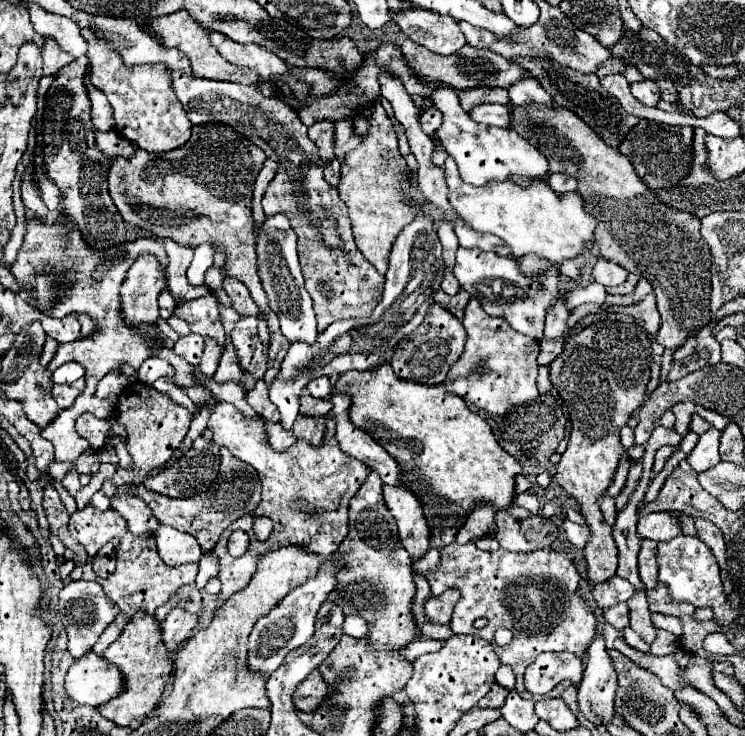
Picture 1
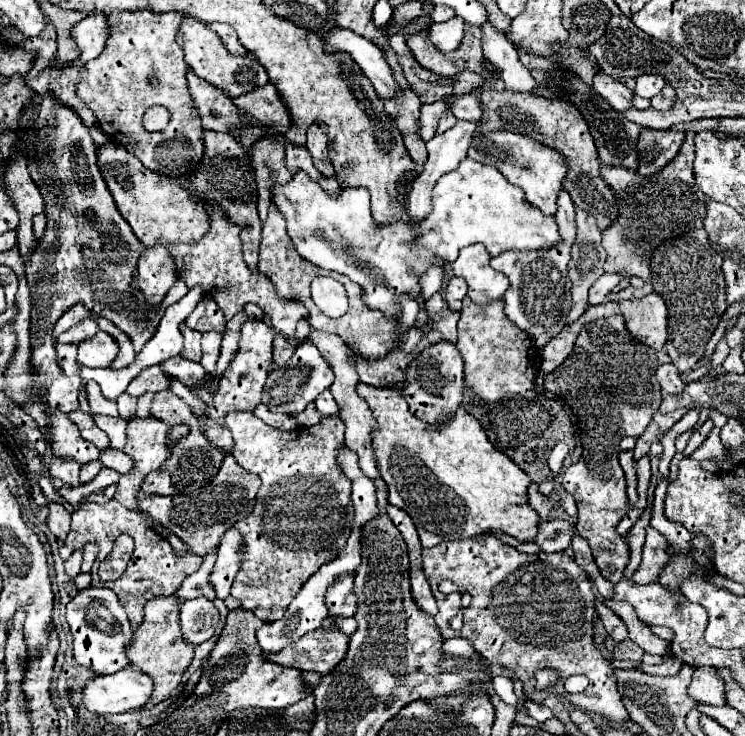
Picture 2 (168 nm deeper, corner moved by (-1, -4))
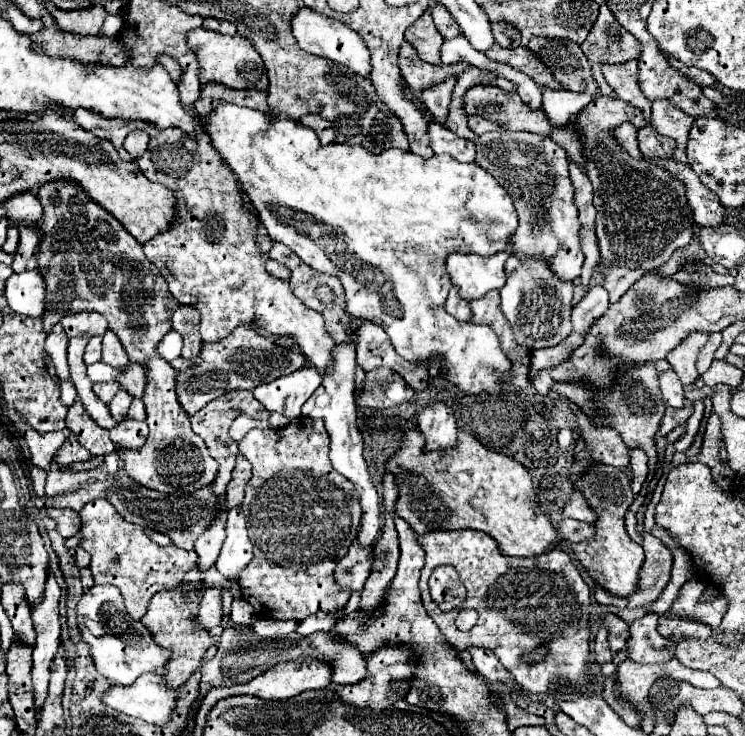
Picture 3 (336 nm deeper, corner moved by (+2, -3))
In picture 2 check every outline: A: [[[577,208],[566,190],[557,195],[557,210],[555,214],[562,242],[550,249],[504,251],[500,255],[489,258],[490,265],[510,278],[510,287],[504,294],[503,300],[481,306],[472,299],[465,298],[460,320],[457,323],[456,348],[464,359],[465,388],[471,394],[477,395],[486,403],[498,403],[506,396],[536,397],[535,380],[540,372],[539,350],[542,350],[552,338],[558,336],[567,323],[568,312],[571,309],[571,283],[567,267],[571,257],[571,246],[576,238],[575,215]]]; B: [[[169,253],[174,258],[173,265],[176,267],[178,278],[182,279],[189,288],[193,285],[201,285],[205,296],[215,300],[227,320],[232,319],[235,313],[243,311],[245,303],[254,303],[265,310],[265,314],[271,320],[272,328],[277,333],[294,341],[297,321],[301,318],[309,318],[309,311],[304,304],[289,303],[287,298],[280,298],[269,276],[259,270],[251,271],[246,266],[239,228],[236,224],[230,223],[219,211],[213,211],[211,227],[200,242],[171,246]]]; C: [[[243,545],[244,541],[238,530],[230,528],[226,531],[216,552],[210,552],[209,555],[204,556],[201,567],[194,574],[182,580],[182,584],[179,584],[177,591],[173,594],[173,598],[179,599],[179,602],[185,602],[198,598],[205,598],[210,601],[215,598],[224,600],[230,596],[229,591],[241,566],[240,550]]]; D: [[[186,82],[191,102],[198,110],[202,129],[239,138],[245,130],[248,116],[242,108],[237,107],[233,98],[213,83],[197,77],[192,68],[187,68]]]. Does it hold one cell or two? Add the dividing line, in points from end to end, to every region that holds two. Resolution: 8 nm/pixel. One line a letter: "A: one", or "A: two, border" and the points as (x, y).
A: two, border (503, 300), (505, 313), (529, 336), (538, 350)
B: one
C: two, border (215, 552), (208, 582), (216, 597)
D: one

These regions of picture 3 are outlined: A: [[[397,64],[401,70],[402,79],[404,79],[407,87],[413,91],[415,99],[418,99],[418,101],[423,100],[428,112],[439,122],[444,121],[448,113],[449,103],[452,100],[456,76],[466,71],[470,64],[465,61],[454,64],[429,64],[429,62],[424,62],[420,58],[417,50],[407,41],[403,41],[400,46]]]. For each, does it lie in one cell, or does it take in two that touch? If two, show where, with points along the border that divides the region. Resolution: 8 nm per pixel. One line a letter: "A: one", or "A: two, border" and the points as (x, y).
A: two, border (455, 77), (447, 76), (426, 87), (421, 92), (423, 99)

